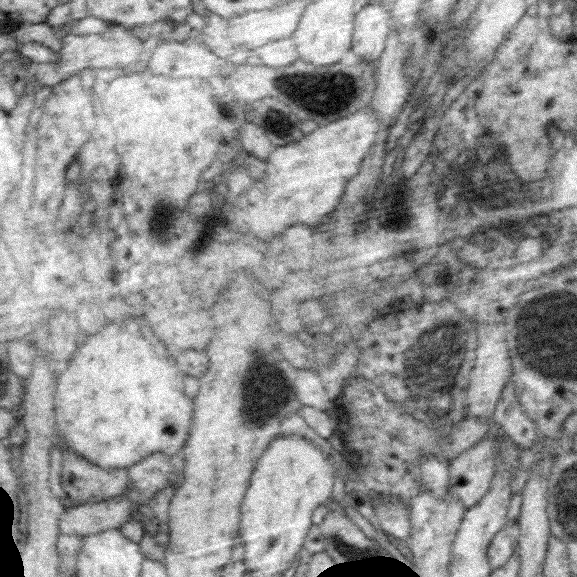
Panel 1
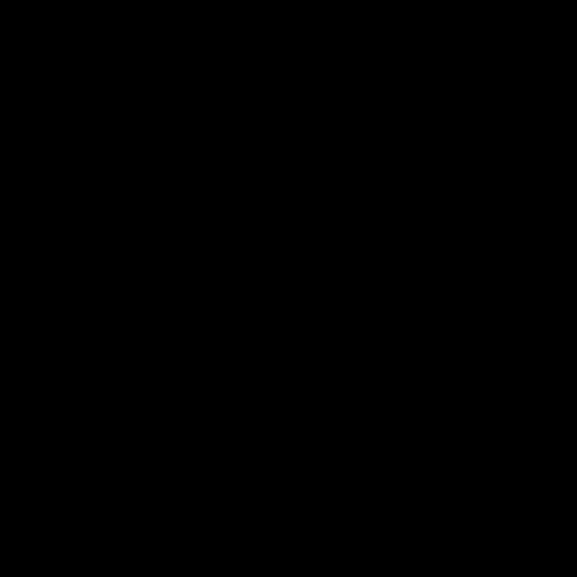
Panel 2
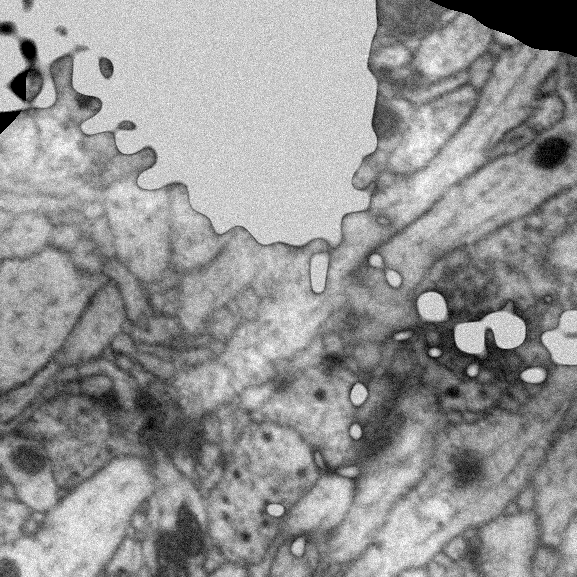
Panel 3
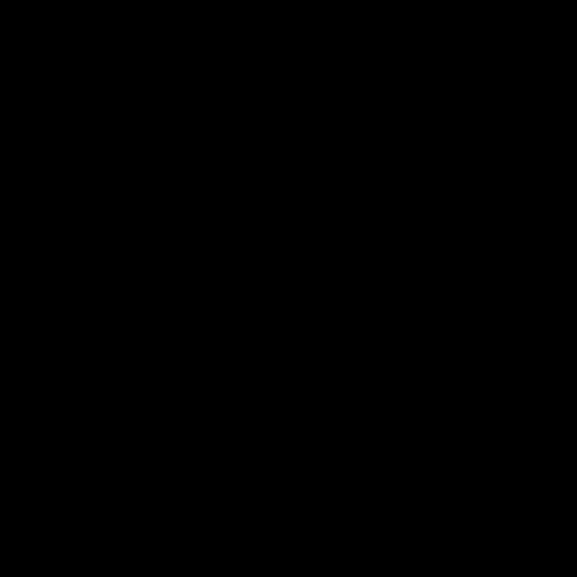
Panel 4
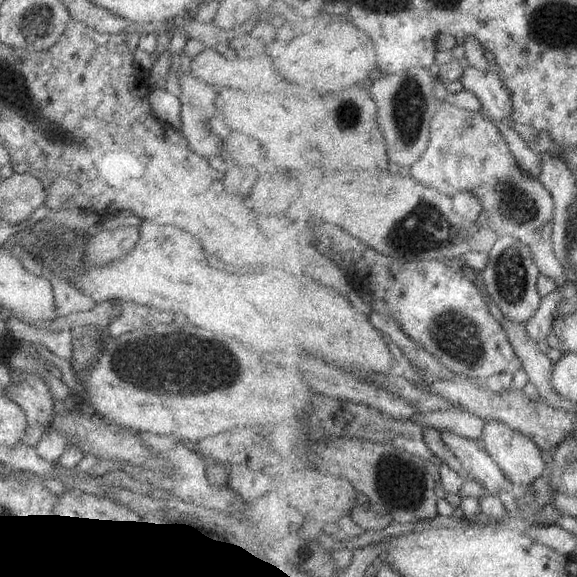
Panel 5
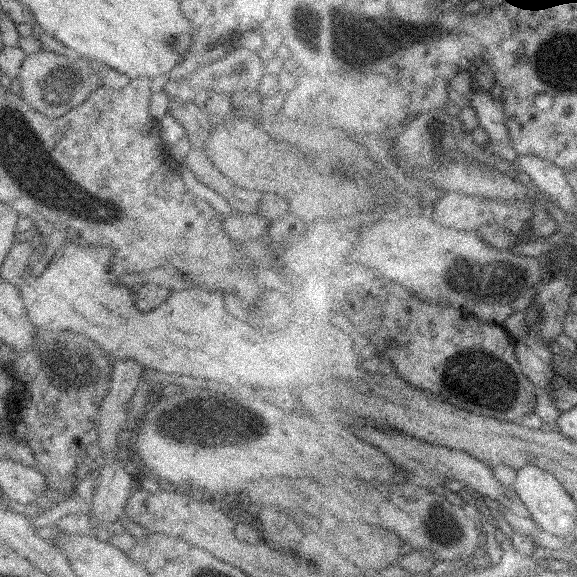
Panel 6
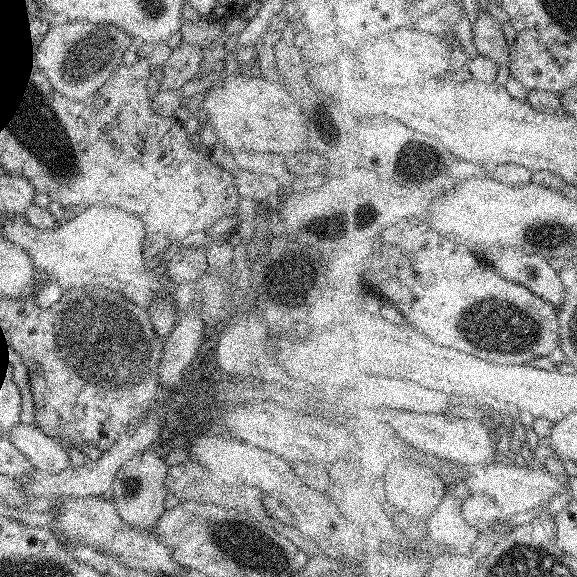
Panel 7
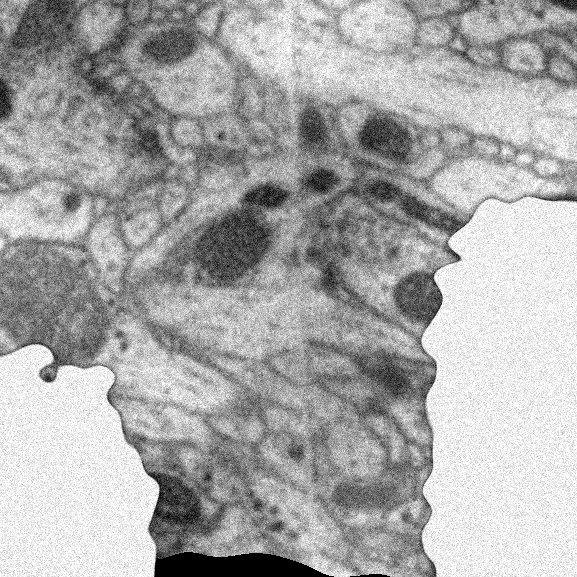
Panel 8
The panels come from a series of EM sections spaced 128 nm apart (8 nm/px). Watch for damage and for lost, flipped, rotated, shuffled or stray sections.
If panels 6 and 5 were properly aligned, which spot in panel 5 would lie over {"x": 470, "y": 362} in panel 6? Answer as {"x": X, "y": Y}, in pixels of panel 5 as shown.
{"x": 442, "y": 315}

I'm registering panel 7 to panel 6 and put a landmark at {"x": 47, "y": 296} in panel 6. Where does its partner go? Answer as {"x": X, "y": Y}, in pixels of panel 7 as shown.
{"x": 75, "y": 275}

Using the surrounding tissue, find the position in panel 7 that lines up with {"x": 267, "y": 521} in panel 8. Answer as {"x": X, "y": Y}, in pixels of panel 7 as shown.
{"x": 325, "y": 550}

